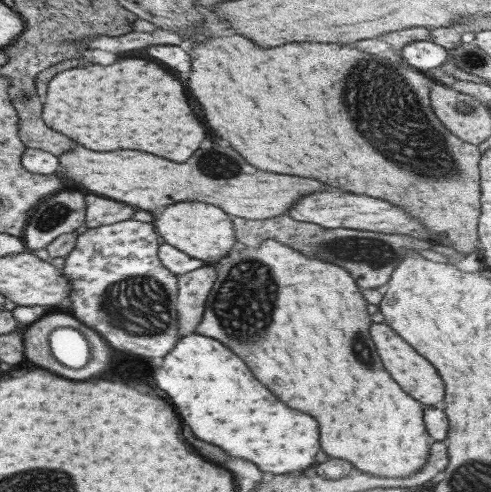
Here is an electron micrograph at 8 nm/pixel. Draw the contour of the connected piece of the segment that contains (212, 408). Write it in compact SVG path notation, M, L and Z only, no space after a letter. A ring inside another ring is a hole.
M196 332L181 337L156 370L156 384L168 394L196 438L220 446L230 456L248 458L264 472L286 474L306 470L320 452L316 420L284 406L218 340Z

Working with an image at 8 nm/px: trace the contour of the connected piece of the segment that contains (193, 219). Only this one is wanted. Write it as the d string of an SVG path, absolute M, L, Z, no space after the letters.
M195 201L168 206L156 220L156 232L164 238L166 244L172 244L188 256L211 265L228 256L228 252L234 249L237 241L231 215L213 204Z

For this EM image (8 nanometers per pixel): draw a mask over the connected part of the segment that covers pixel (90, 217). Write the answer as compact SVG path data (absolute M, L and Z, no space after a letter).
M94 194L86 195L84 200L86 200L85 225L88 228L98 228L104 224L122 222L122 220L132 218L132 214L136 212L134 206L130 206L130 204L100 198Z

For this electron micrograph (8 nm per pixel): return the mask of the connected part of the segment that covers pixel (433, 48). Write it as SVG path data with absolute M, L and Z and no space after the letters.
M419 40L407 44L400 54L410 66L427 73L430 68L436 68L445 63L449 57L449 49L432 41Z

